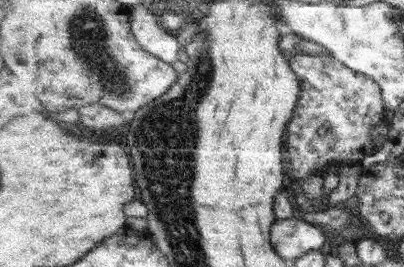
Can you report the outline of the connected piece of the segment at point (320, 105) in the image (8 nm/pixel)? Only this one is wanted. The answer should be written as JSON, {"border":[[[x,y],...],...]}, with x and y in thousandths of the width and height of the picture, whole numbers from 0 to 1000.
{"border":[[[733,195],[715,225],[750,311],[708,524],[708,573],[735,682],[812,629],[832,637],[842,607],[894,607],[921,581],[931,566],[923,479],[953,453],[958,427],[936,307],[856,251],[819,195],[792,206]]]}

